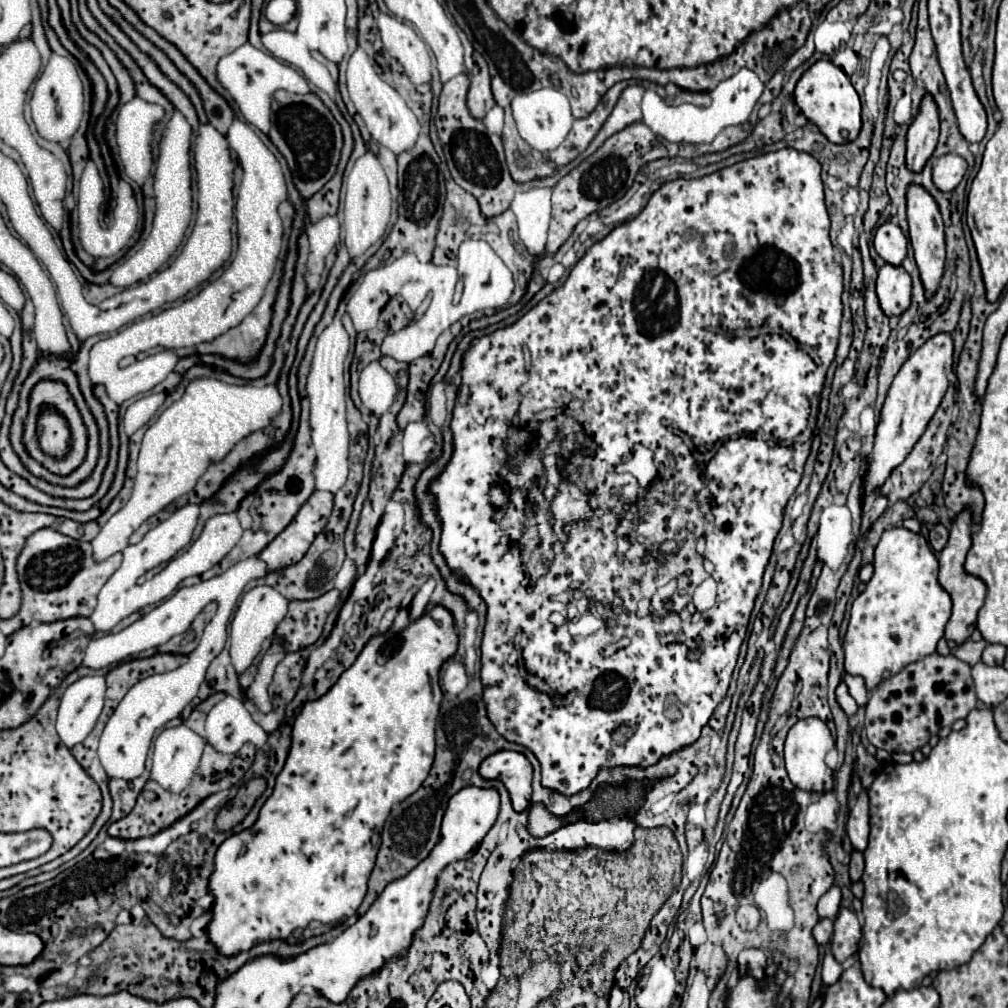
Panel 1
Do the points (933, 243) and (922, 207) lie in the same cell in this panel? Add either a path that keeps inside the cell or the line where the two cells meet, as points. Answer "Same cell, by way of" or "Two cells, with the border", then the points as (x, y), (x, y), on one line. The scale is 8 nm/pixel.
Same cell, by way of (926, 225)

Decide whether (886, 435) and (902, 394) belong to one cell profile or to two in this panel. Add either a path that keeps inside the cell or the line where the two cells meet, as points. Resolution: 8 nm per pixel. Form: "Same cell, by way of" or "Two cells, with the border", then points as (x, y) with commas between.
Same cell, by way of (895, 412)

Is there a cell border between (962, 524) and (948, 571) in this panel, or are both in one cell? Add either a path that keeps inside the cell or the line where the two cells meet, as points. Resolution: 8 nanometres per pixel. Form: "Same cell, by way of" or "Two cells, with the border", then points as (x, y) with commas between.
Same cell, by way of (956, 559)

